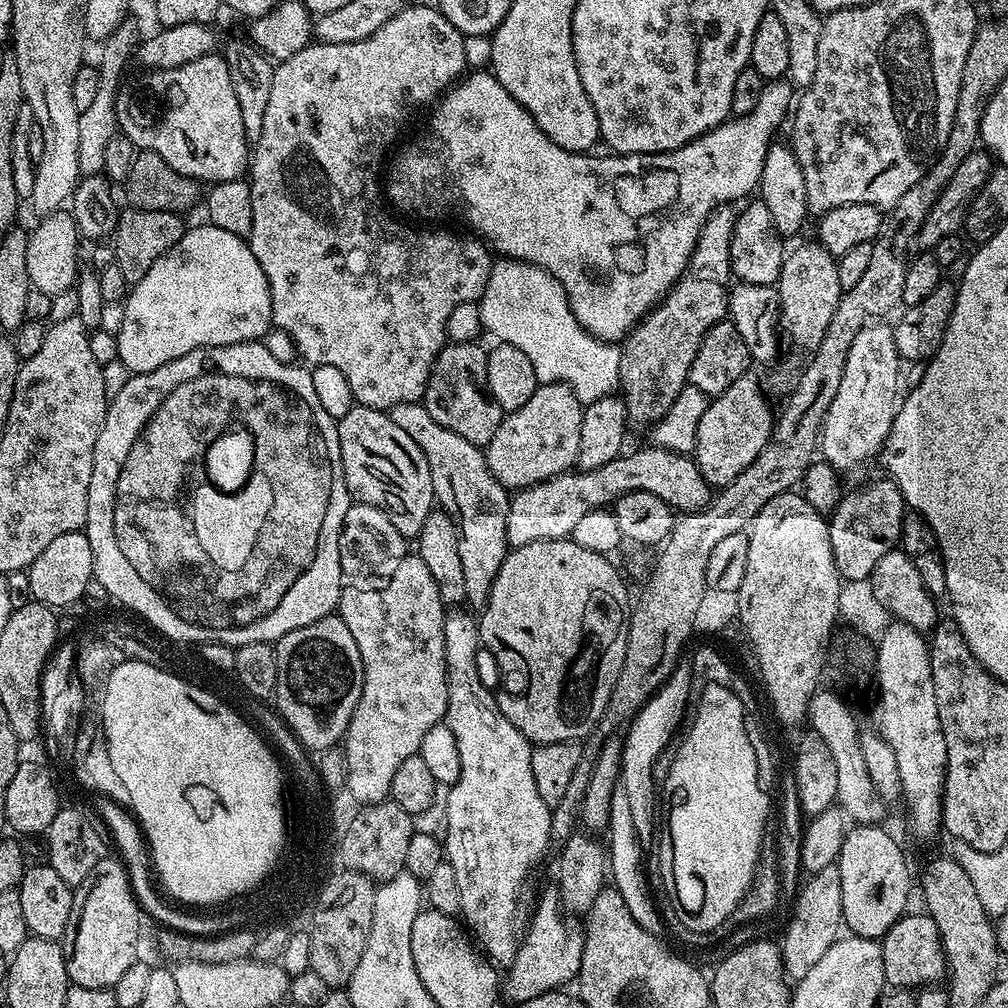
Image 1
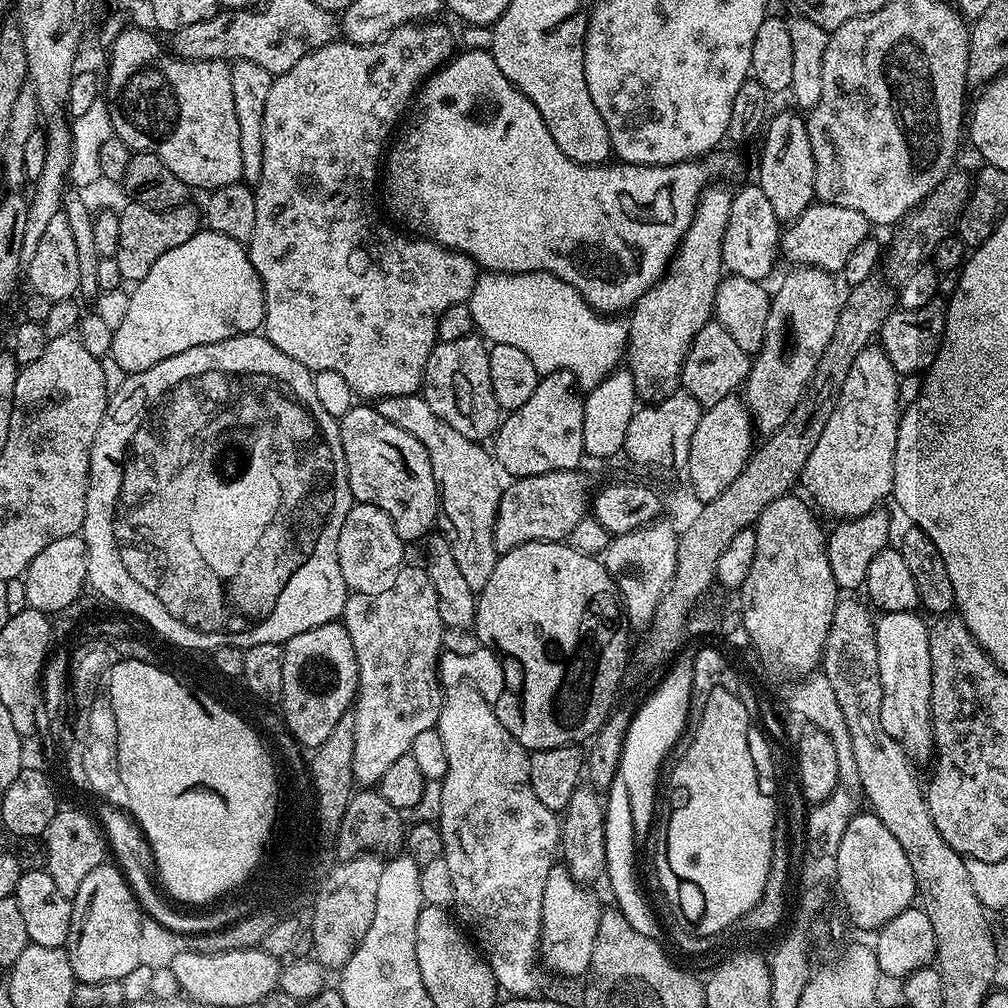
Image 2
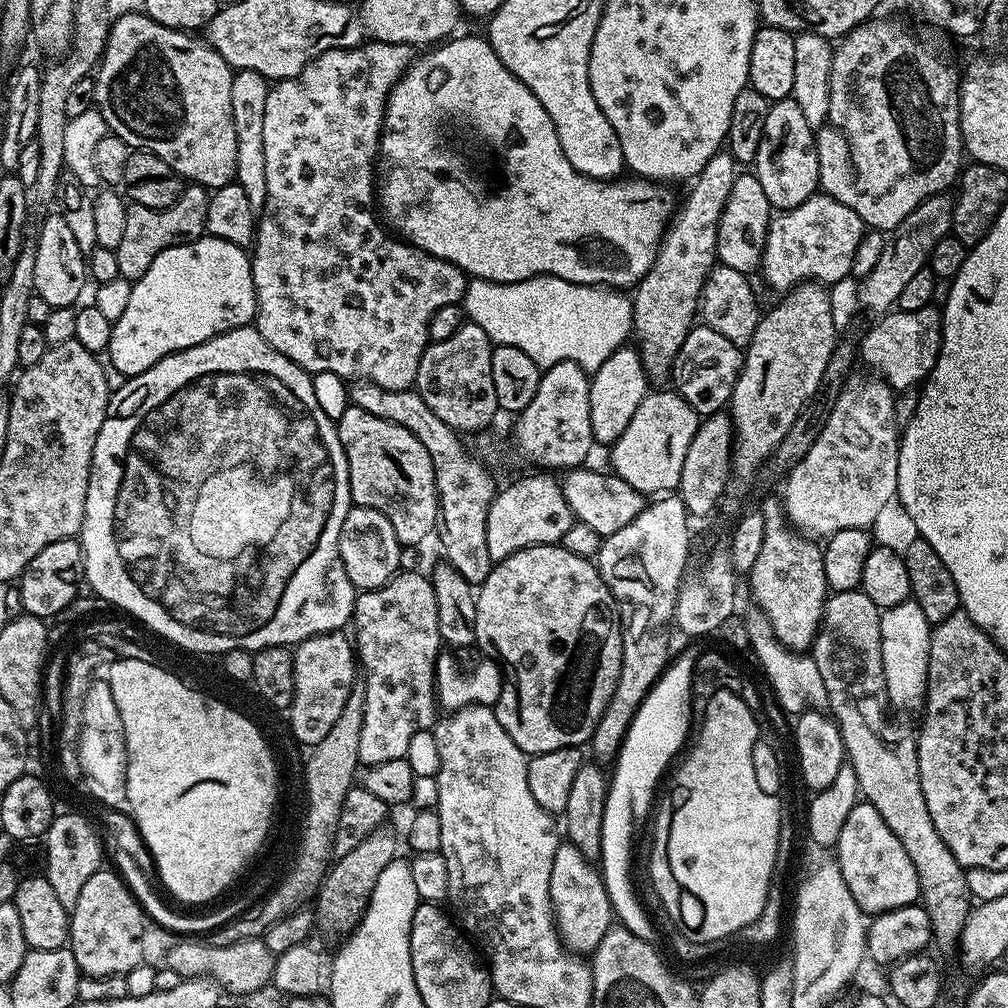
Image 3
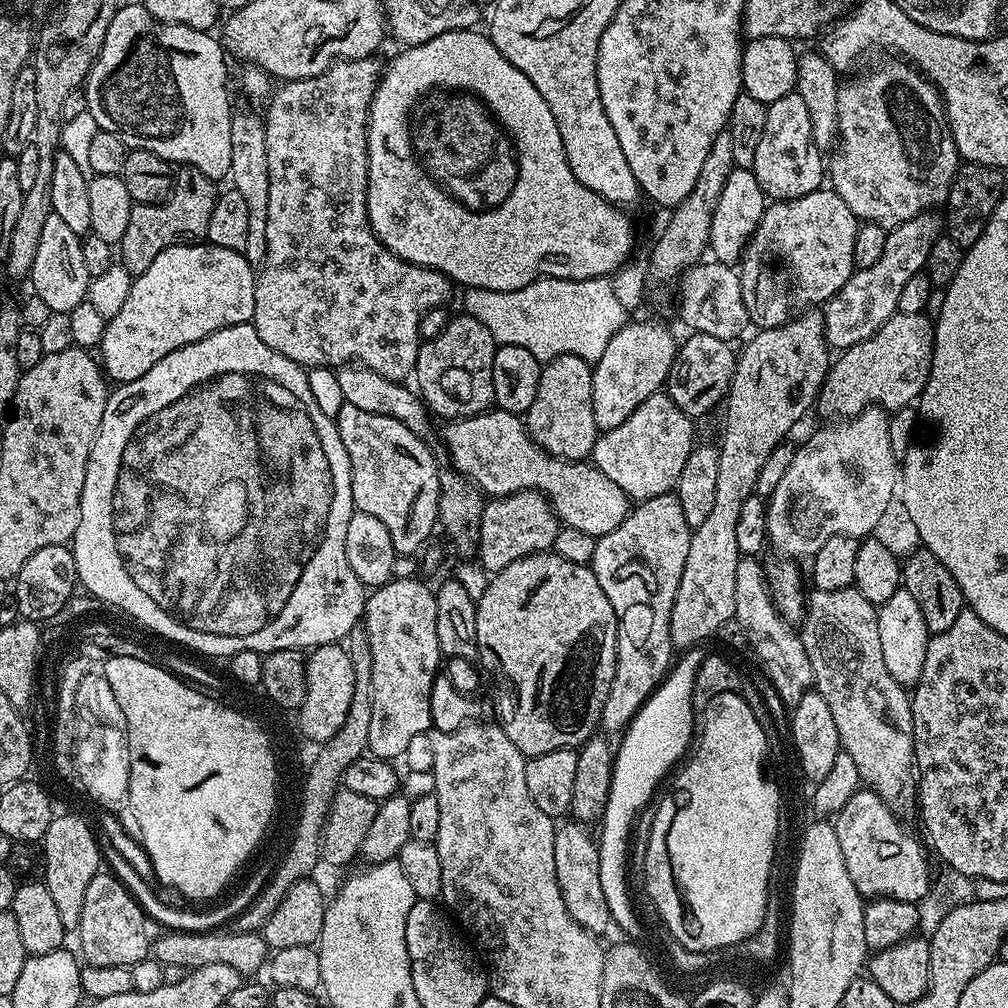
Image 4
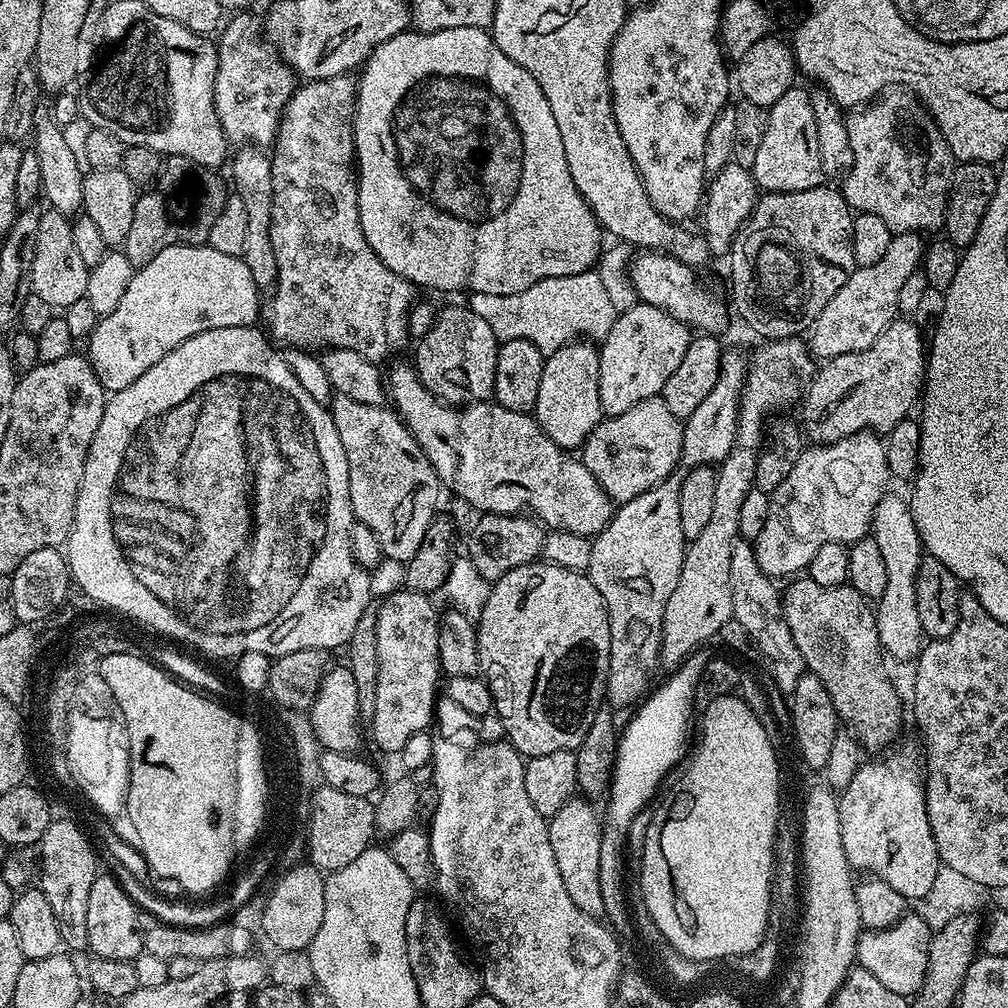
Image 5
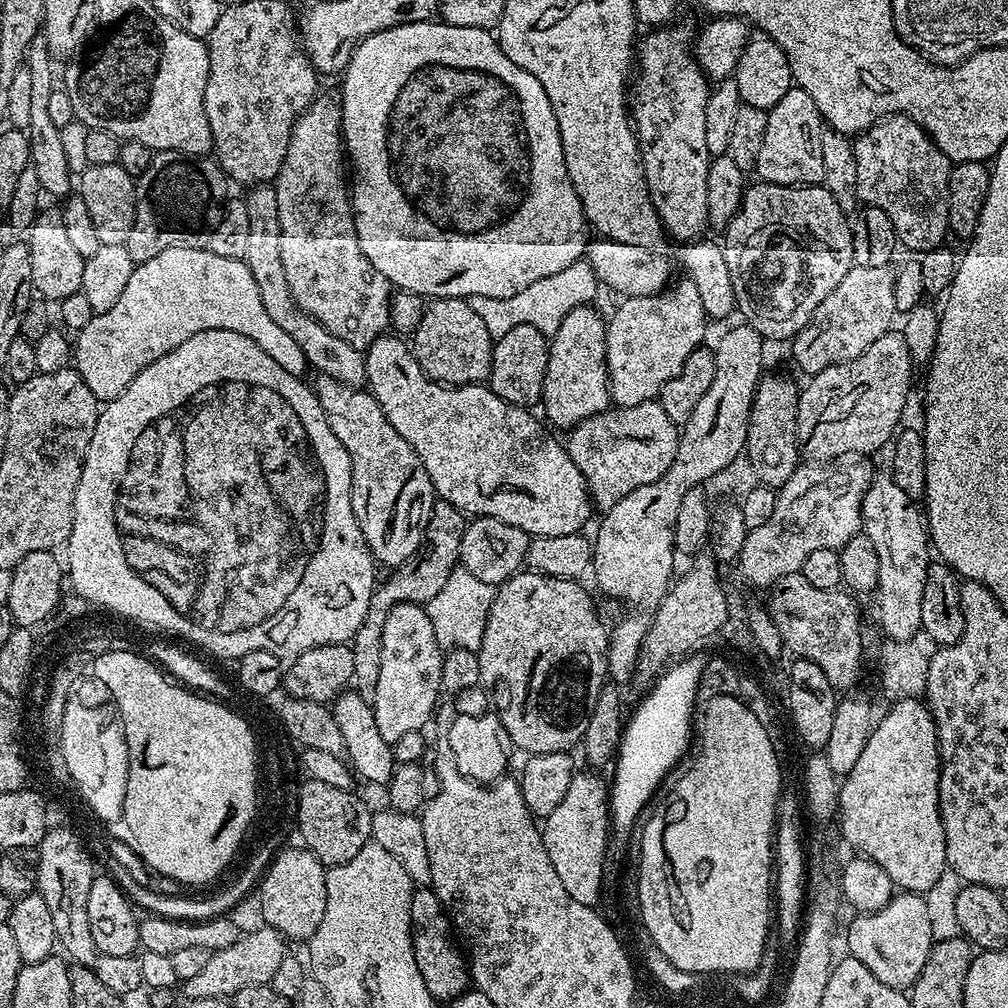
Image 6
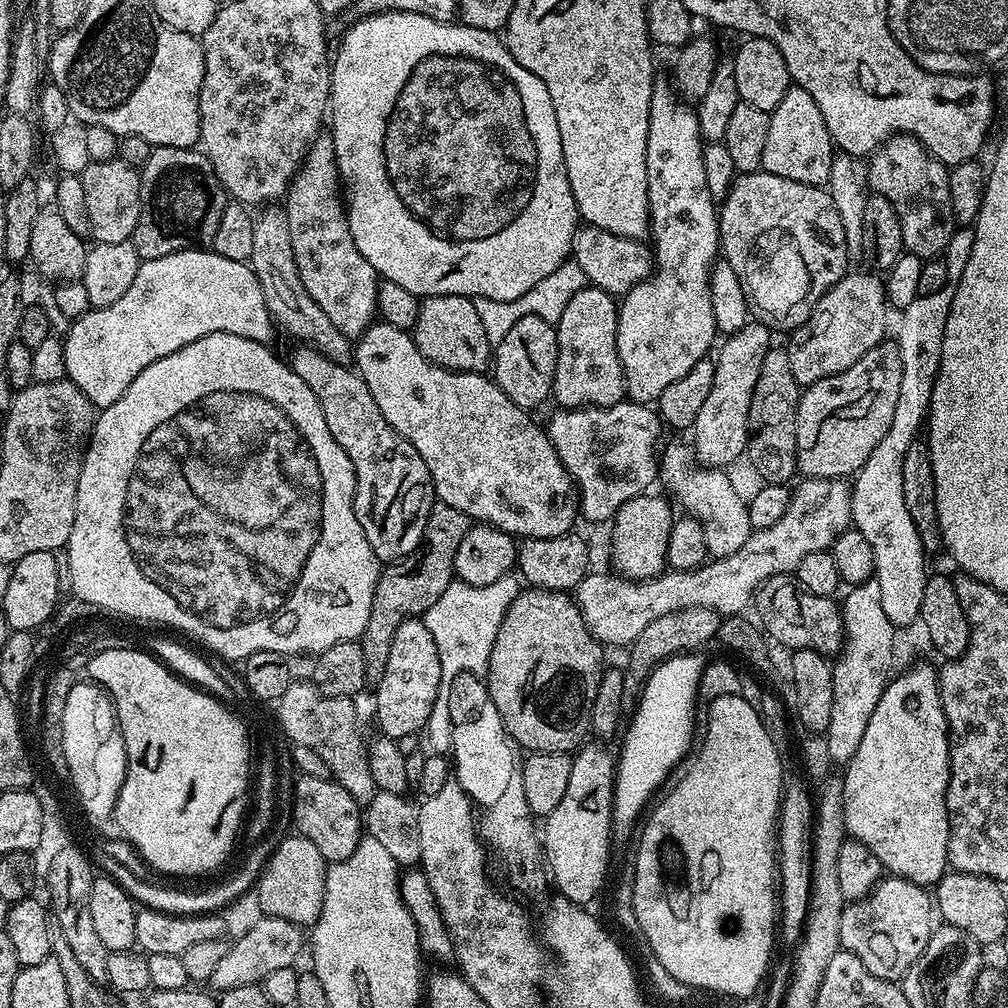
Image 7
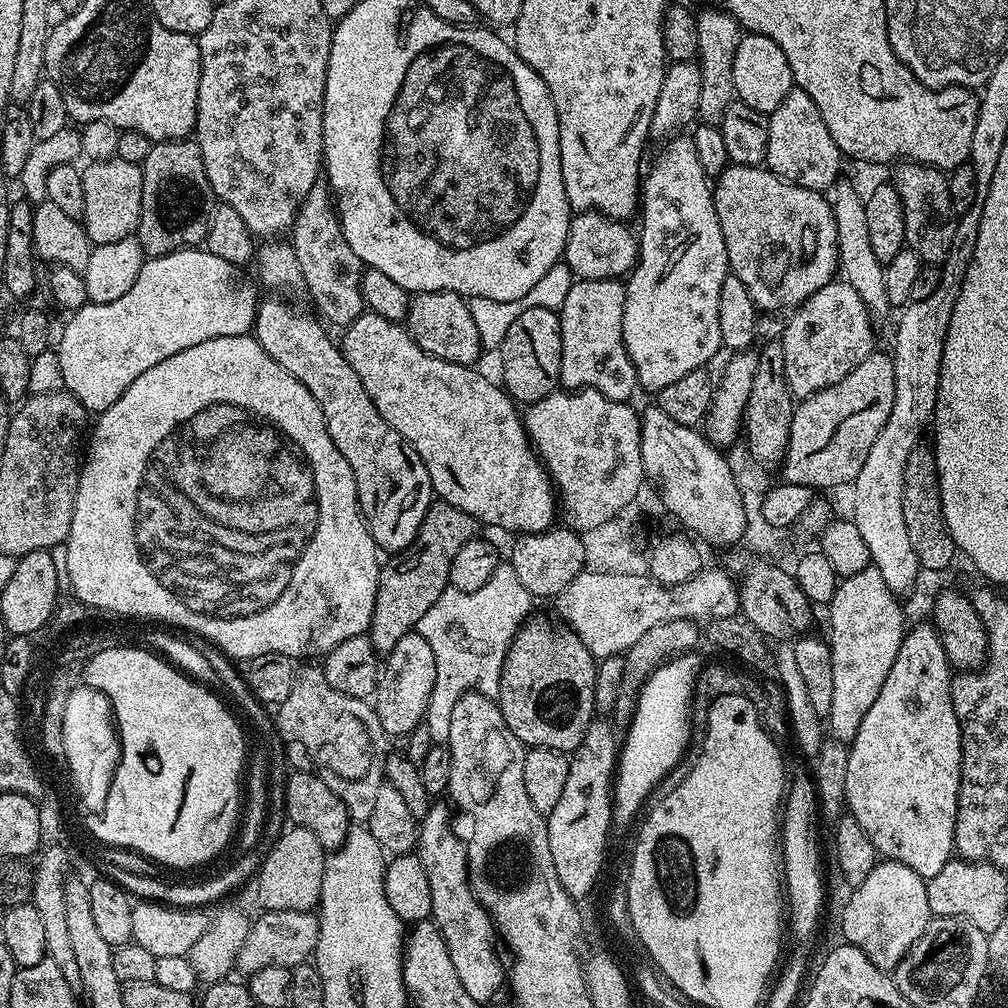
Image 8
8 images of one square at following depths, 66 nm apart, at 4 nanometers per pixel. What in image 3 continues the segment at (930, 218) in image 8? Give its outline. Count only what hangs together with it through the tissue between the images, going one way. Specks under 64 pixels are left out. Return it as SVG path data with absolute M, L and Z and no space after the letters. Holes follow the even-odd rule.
M869 18L854 30L850 30L835 45L830 66L830 108L828 119L821 128L815 129L816 149L818 150L818 166L820 167L820 188L823 195L842 202L842 206L850 206L858 218L869 229L879 230L885 234L897 228L922 201L931 196L947 193L957 183L962 171L960 156L965 155L964 143L960 137L960 85L961 73L956 72L952 64L947 64L932 48L927 48L914 33L900 20L876 20Z

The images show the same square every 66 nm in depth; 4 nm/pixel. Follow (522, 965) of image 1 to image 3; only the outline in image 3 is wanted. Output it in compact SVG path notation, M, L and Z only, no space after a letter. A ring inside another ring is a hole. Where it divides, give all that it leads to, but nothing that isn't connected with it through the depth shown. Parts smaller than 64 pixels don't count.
M561 842L554 854L554 867L550 870L550 898L554 913L554 927L560 932L565 948L573 954L591 954L598 942L614 924L612 903L606 894L604 878L599 867L584 857L575 845Z

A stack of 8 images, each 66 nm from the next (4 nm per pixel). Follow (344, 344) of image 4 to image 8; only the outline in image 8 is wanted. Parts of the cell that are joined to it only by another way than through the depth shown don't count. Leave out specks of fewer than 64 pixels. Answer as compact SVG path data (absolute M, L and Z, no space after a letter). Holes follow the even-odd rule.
M317 182L310 194L306 194L296 215L296 223L290 229L290 243L294 254L298 254L298 266L302 266L302 278L308 287L307 295L312 296L313 302L320 307L319 315L329 325L347 326L355 322L360 313L365 311L360 289L362 265L358 254L350 250L346 234L342 234L333 197L323 183Z

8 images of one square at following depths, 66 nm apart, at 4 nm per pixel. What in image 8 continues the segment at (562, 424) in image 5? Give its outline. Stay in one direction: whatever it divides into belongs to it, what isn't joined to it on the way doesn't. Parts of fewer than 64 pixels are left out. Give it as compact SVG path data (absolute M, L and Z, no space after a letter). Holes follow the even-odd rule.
M577 279L566 294L566 302L558 310L560 329L562 330L562 370L560 382L565 389L593 388L606 398L621 402L631 401L632 395L638 392L634 362L626 354L622 338L622 310L626 302L625 285L619 279L582 280Z

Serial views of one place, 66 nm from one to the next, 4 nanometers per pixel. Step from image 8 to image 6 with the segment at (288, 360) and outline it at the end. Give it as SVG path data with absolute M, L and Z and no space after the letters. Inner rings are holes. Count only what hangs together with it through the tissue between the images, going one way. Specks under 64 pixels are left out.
M323 374L315 378L314 391L328 416L330 430L334 430L334 438L346 446L346 454L350 454L352 509L356 524L372 551L372 559L394 569L406 563L424 540L432 503L438 499L430 474L426 474L410 442L406 442L406 438L390 426L382 406L372 397L371 391L346 386Z

